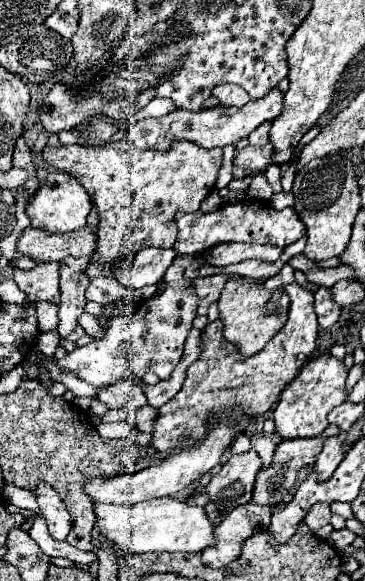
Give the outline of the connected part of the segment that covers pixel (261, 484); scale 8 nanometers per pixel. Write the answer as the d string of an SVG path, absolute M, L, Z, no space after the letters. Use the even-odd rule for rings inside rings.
M329 425L319 437L307 439L307 447L305 447L305 439L291 439L291 441L279 441L273 461L267 469L259 471L257 479L255 479L255 489L253 489L253 501L257 501L257 505L275 505L275 501L279 499L279 495L283 491L293 491L295 489L295 479L297 479L297 471L303 469L305 465L311 465L313 459L321 453L323 449L323 441L329 437L339 435L341 429L337 425Z

